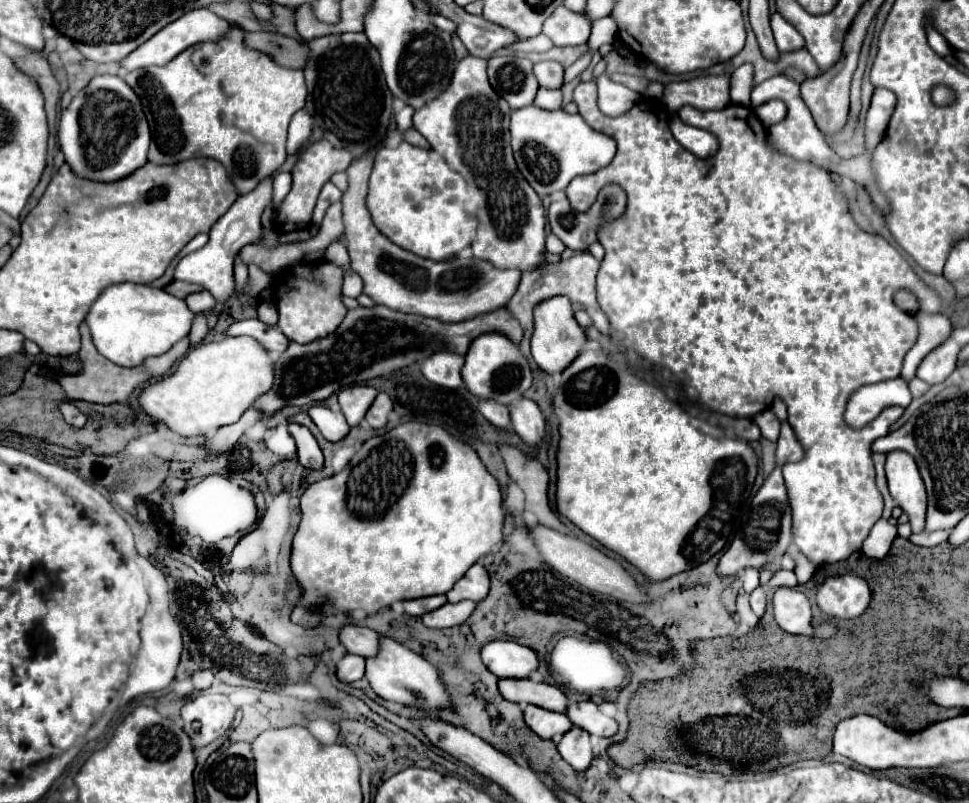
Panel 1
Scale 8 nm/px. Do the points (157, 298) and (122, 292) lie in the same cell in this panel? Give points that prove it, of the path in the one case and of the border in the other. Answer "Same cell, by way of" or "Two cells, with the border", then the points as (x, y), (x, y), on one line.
Same cell, by way of (151, 301)

